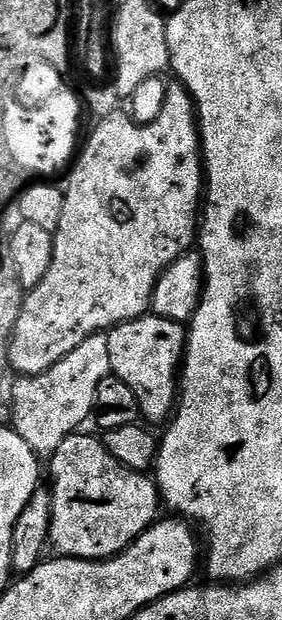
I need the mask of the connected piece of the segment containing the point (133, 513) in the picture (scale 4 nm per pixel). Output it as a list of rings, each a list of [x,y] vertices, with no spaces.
[[[74,434],[69,436],[60,446],[56,449],[51,456],[48,457],[49,463],[49,476],[53,479],[51,483],[51,491],[53,493],[53,513],[51,514],[51,530],[49,531],[49,539],[51,541],[51,548],[54,553],[63,556],[74,556],[76,560],[108,560],[112,557],[118,556],[120,552],[125,551],[125,547],[131,542],[135,542],[135,538],[142,536],[152,524],[157,523],[159,513],[157,507],[162,507],[163,501],[157,490],[156,479],[152,475],[136,472],[127,466],[123,466],[115,458],[111,458],[109,451],[105,449],[104,443],[100,439],[97,440],[93,436],[81,436],[82,434]]]

